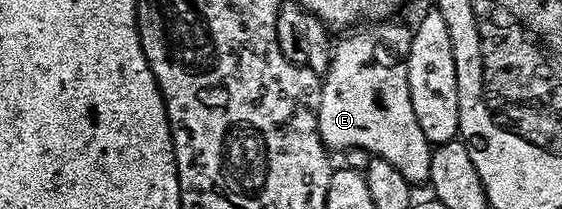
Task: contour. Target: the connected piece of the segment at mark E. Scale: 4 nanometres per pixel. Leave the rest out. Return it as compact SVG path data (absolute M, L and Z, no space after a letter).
M367 21L348 30L343 39L334 44L331 64L322 76L321 109L319 110L319 132L323 144L332 152L342 153L349 147L365 149L373 157L389 161L401 177L413 185L426 184L431 177L431 152L433 145L425 137L421 125L417 125L417 113L413 113L413 101L409 93L407 58L411 48L410 26L391 21Z

